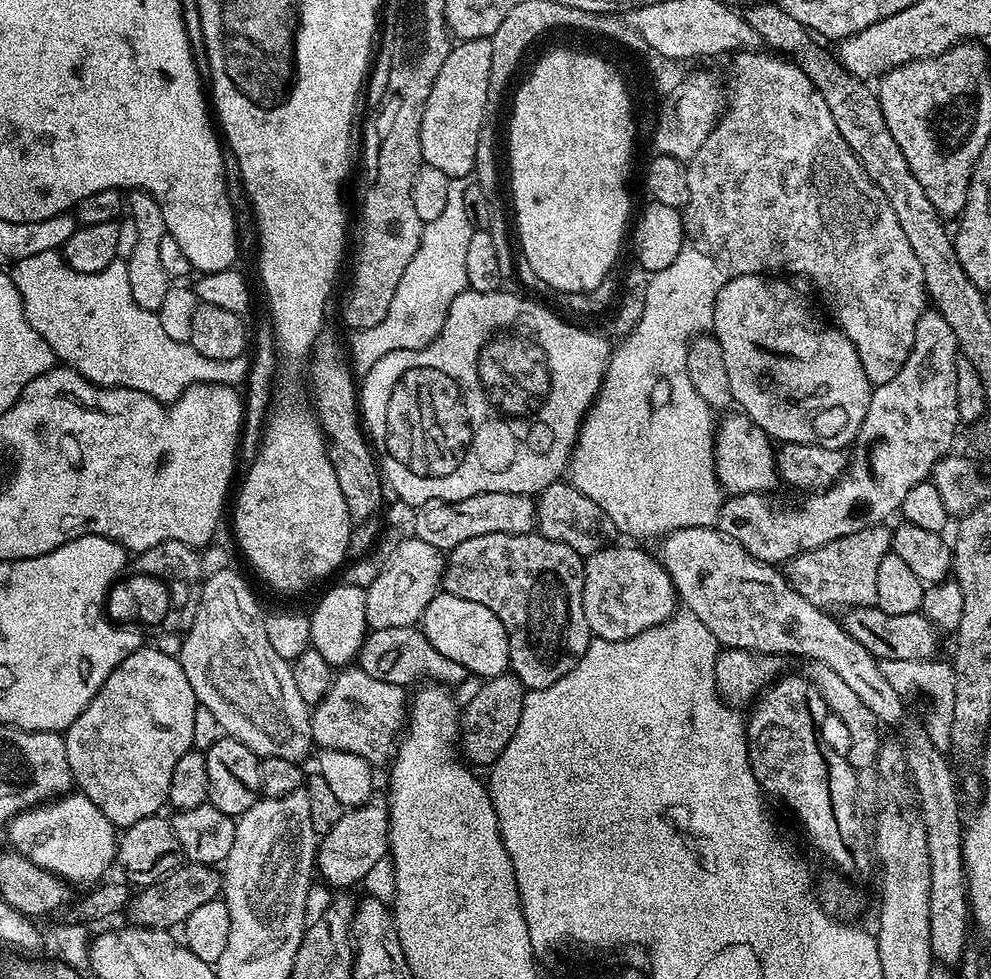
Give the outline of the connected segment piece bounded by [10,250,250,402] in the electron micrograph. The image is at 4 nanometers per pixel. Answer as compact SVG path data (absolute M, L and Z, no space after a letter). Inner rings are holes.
M46 250L42 254L30 254L30 258L22 258L11 265L10 275L14 286L18 286L18 294L22 298L22 306L26 314L26 322L50 346L61 365L72 368L82 374L99 388L129 388L142 394L150 394L155 400L171 402L185 392L192 384L227 384L240 386L245 383L250 371L250 360L247 355L229 360L215 360L198 354L191 344L174 342L162 330L159 315L142 310L138 302L134 302L134 294L130 294L130 274L128 261L118 258L106 266L106 270L98 270L94 274L76 272L64 261L57 250Z

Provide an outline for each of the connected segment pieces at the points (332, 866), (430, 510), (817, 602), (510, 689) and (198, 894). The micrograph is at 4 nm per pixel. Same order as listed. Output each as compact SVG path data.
M373 798L357 808L341 811L334 830L319 841L315 871L329 889L348 890L351 884L363 882L370 869L388 855L388 806L383 799Z
M474 494L474 498L461 500L431 500L416 510L415 539L430 542L441 550L457 548L470 538L482 538L482 534L514 534L522 536L536 528L536 501L522 494Z
M875 524L854 534L846 534L846 538L826 542L826 546L798 554L787 565L788 583L806 598L806 602L814 602L814 606L825 610L835 609L835 604L841 604L844 610L871 608L878 594L878 565L891 551L892 528Z
M511 674L494 676L485 679L481 684L484 685L469 698L468 705L463 705L460 713L458 748L469 765L491 766L502 754L502 750L510 746L514 730L518 730L526 689L522 681Z
M181 863L180 867L175 868L169 876L154 884L141 887L131 897L126 909L126 917L129 918L127 921L138 928L164 931L177 929L203 903L217 899L221 895L222 887L223 877L213 865Z

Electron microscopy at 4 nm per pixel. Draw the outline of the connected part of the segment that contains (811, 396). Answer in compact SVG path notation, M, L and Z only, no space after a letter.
M746 274L745 276L725 279L714 306L711 331L714 333L716 341L722 346L722 358L726 358L726 374L730 374L732 399L735 407L750 417L765 434L772 437L773 441L785 444L802 442L803 444L817 444L827 448L847 449L855 441L858 430L862 426L862 418L866 418L866 410L870 410L870 398L874 385L866 378L862 358L858 358L858 350L854 350L850 338L846 338L846 334L831 323L828 323L829 325L823 324L812 313L812 308L808 305L807 298L800 293L799 286L791 284L788 280L791 279L781 278L776 274Z

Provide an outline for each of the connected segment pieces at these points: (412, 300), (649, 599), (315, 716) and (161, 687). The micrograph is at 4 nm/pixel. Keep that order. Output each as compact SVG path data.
M450 179L446 207L438 219L424 225L418 254L410 258L410 266L406 266L402 273L402 282L398 282L398 290L394 290L394 299L390 302L390 310L386 310L386 318L382 318L378 326L361 328L351 333L350 364L357 373L368 372L370 366L378 362L378 358L394 350L418 350L434 342L446 322L450 302L454 302L454 298L458 298L458 294L468 288L466 246L474 231L470 218L466 218L464 195L468 186L467 179Z
M609 546L598 550L584 560L582 610L586 610L588 631L597 640L629 640L671 620L678 608L676 587L672 584L670 574L664 569L664 565L653 553L651 556L640 548L616 547Z
M358 666L337 671L330 690L311 709L312 739L321 749L346 750L379 766L394 752L394 741L401 735L402 721L410 707L409 697L399 684L378 682Z
M142 646L138 651L130 653L110 674L110 678L106 678L106 682L100 687L96 697L88 703L86 710L82 710L82 714L78 714L78 718L74 718L74 722L63 733L66 758L70 758L70 770L75 787L83 795L88 796L90 802L94 802L94 806L98 806L98 810L102 810L102 814L106 814L106 818L117 829L123 830L134 822L142 822L142 818L157 815L161 811L160 807L168 804L170 777L174 774L174 765L177 764L178 758L182 758L182 754L186 754L193 747L192 739L196 736L196 712L198 713L196 695L194 690L190 690L190 682L186 679L179 659L173 653L171 656L168 652L159 652L158 649L148 646Z

